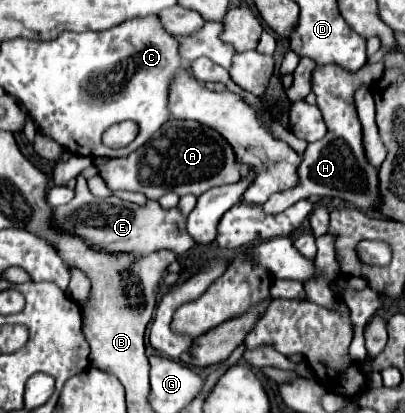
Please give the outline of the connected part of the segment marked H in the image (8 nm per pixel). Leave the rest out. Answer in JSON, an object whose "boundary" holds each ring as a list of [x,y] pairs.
{"boundary":[[[382,63],[364,65],[356,77],[350,73],[344,73],[344,69],[336,65],[322,65],[316,67],[312,73],[312,91],[318,97],[318,109],[322,111],[324,123],[328,127],[328,133],[324,139],[308,143],[306,151],[302,153],[302,163],[298,167],[298,185],[286,191],[280,191],[272,195],[264,203],[266,213],[282,213],[290,205],[294,205],[300,199],[306,199],[310,195],[320,197],[338,197],[354,207],[358,207],[364,213],[376,213],[380,215],[382,195],[380,195],[380,181],[378,181],[378,167],[370,165],[364,153],[364,139],[362,139],[362,125],[356,115],[354,97],[356,85],[372,85],[378,81],[384,73]]]}

